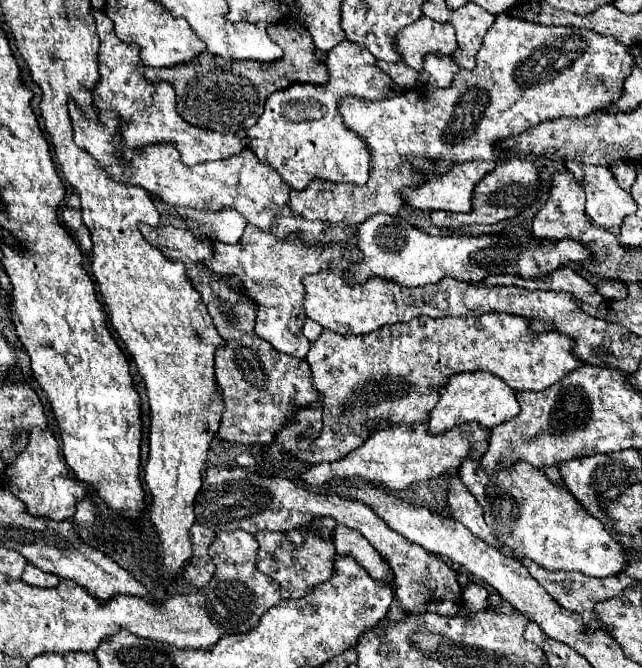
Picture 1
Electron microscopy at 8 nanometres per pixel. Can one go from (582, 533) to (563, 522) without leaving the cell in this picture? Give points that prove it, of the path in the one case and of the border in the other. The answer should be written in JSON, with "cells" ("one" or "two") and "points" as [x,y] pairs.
{"cells":"one","points":[[574,527]]}

